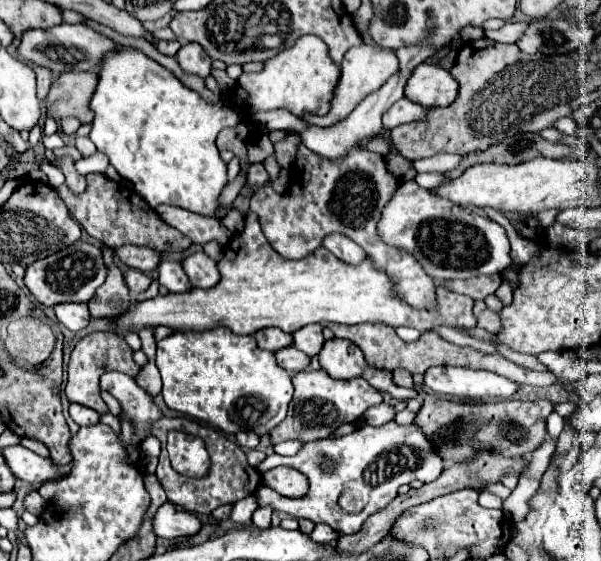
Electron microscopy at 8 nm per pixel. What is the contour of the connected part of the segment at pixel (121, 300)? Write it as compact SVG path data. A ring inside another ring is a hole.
M102 245L102 253L104 253L104 263L108 265L108 277L106 277L104 285L98 287L96 295L88 303L90 315L96 317L96 319L100 319L100 317L118 317L132 303L130 289L126 287L124 275L112 261L114 251L110 247Z

